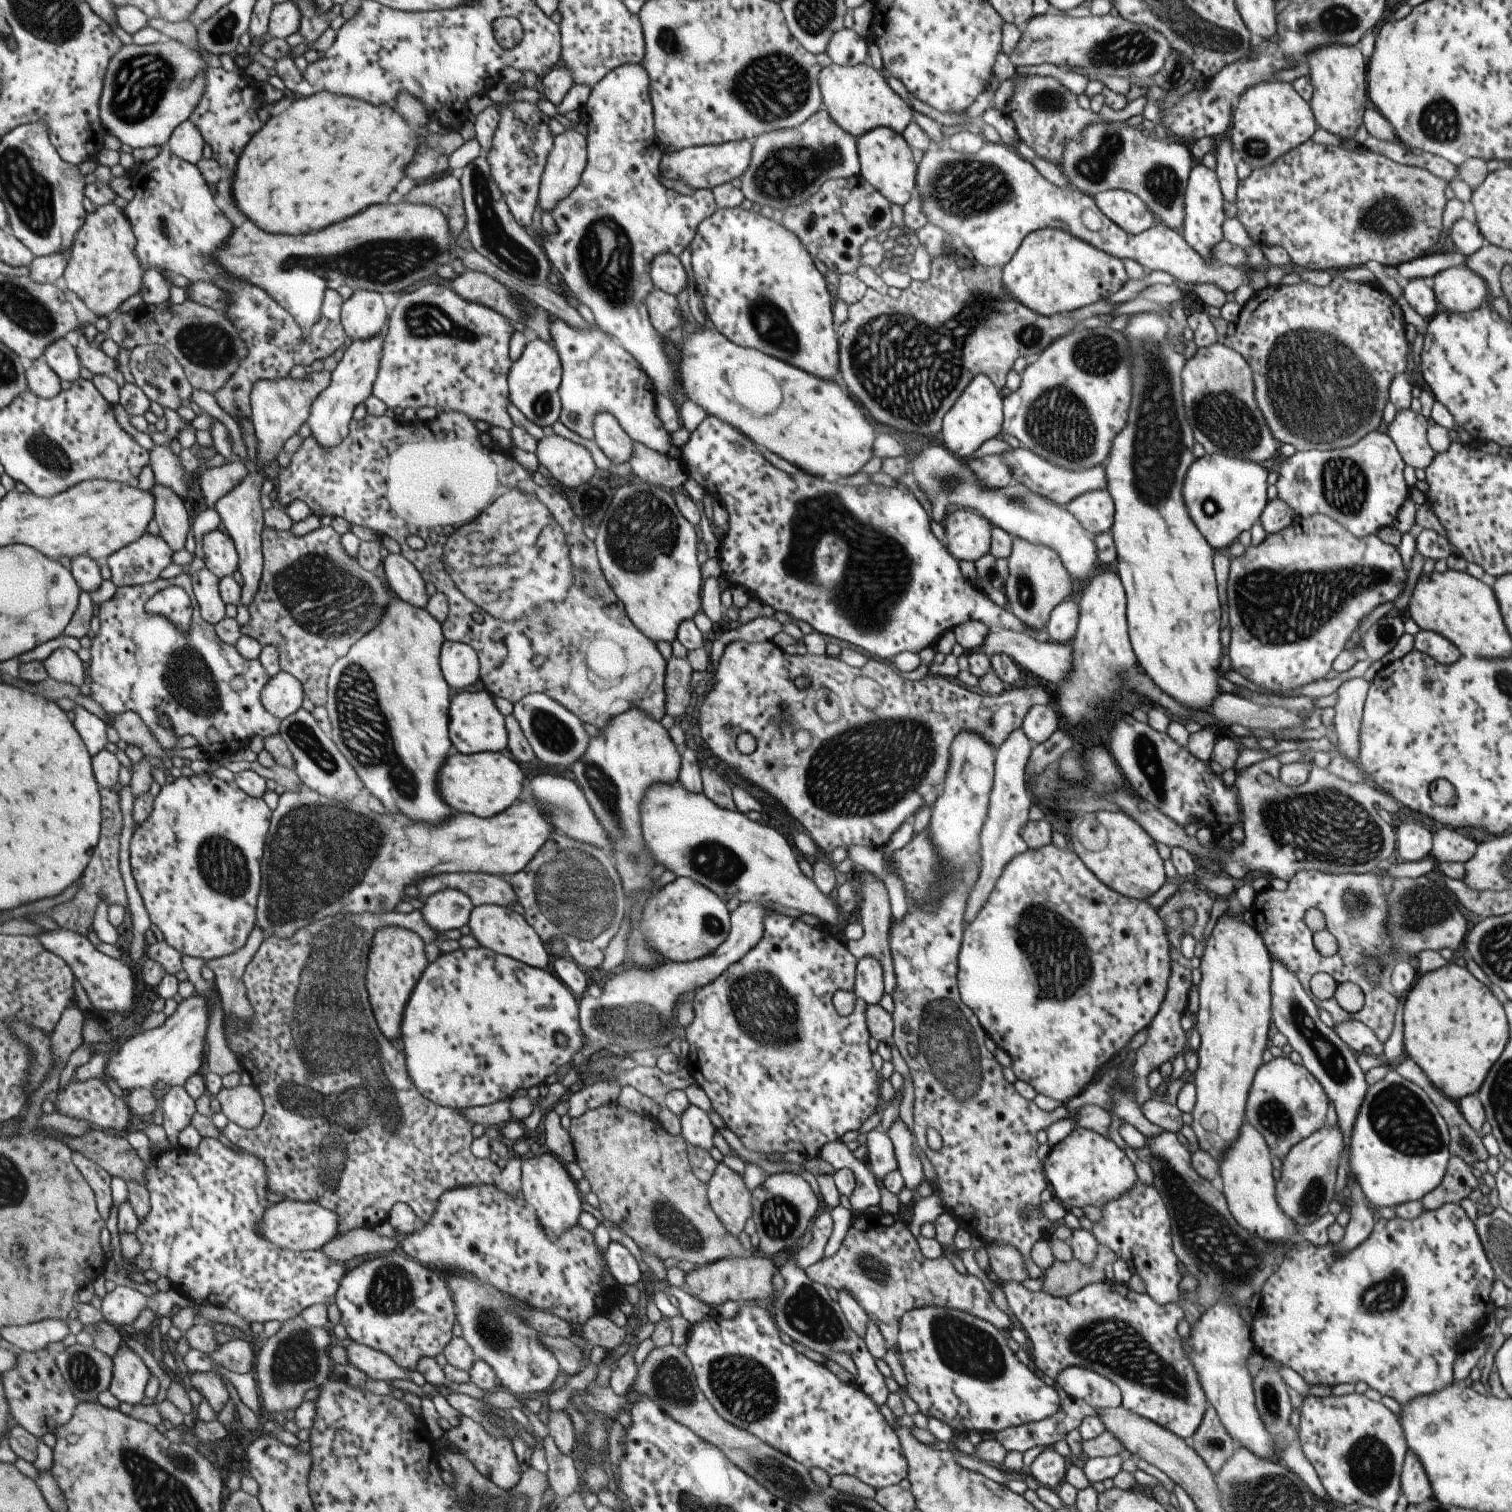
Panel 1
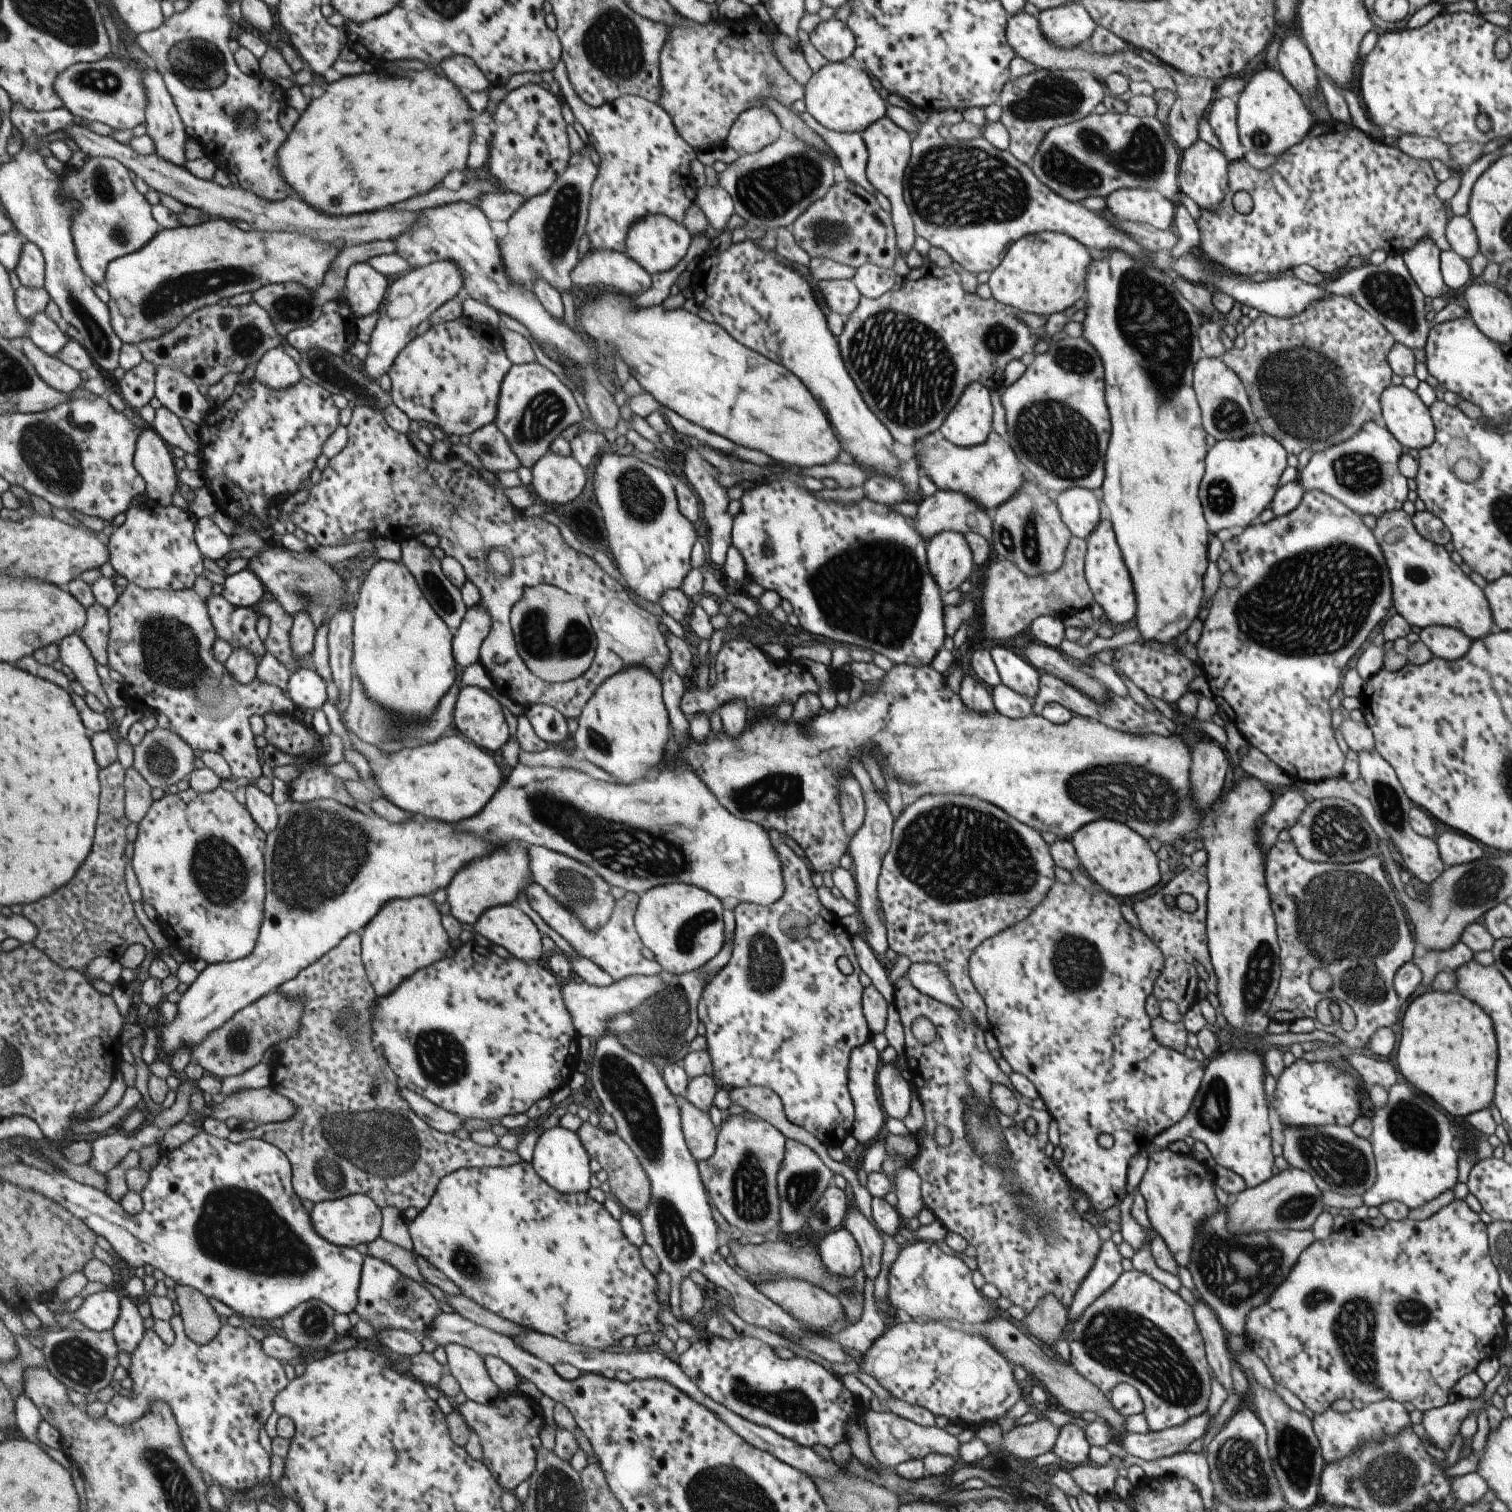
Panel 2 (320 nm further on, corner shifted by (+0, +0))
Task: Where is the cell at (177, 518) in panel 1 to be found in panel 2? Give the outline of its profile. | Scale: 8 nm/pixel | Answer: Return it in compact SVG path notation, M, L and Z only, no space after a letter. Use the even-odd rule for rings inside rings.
M144 426L134 459L135 466L146 480L149 501L171 505L181 482L175 470L171 446L153 426Z

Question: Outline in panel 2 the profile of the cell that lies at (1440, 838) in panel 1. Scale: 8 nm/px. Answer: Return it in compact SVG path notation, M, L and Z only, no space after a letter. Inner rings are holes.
M1443 832L1436 838L1436 847L1445 867L1470 863L1483 856L1482 845L1467 835Z

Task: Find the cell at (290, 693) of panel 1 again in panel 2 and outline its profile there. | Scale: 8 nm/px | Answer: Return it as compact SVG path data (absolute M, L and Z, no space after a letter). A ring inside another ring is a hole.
M312 666L289 675L287 694L297 706L318 710L328 701L328 684Z

